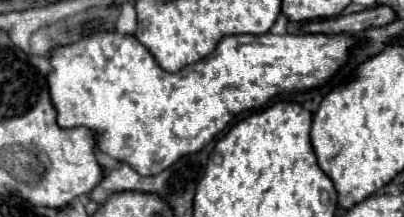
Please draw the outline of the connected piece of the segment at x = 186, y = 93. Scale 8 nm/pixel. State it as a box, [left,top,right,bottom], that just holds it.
[47,31,357,175]

